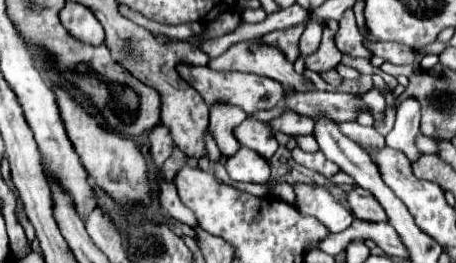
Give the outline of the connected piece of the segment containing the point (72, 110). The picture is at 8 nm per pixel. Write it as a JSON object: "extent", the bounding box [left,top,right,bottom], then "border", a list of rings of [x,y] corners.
{"extent":[55,89,149,203],"border":[[[55,89],[55,95],[57,95],[57,105],[59,105],[59,111],[61,111],[61,119],[65,123],[67,135],[69,135],[77,155],[81,157],[81,163],[87,169],[91,181],[97,183],[101,189],[105,189],[119,203],[147,201],[149,169],[147,169],[147,163],[145,163],[143,155],[135,147],[135,143],[131,139],[125,139],[125,137],[117,135],[117,133],[105,131],[101,127],[101,119],[87,113],[79,103],[75,103],[69,97],[69,93],[65,93],[61,89]]]}

